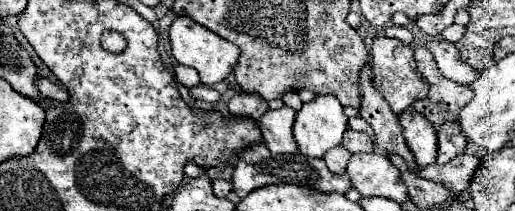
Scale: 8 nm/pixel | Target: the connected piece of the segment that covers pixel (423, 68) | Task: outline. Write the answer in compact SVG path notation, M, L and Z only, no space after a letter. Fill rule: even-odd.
M414 47L414 59L418 71L430 83L428 95L412 105L414 111L422 113L434 127L438 127L440 123L456 121L460 107L472 101L472 89L442 77L428 47Z

